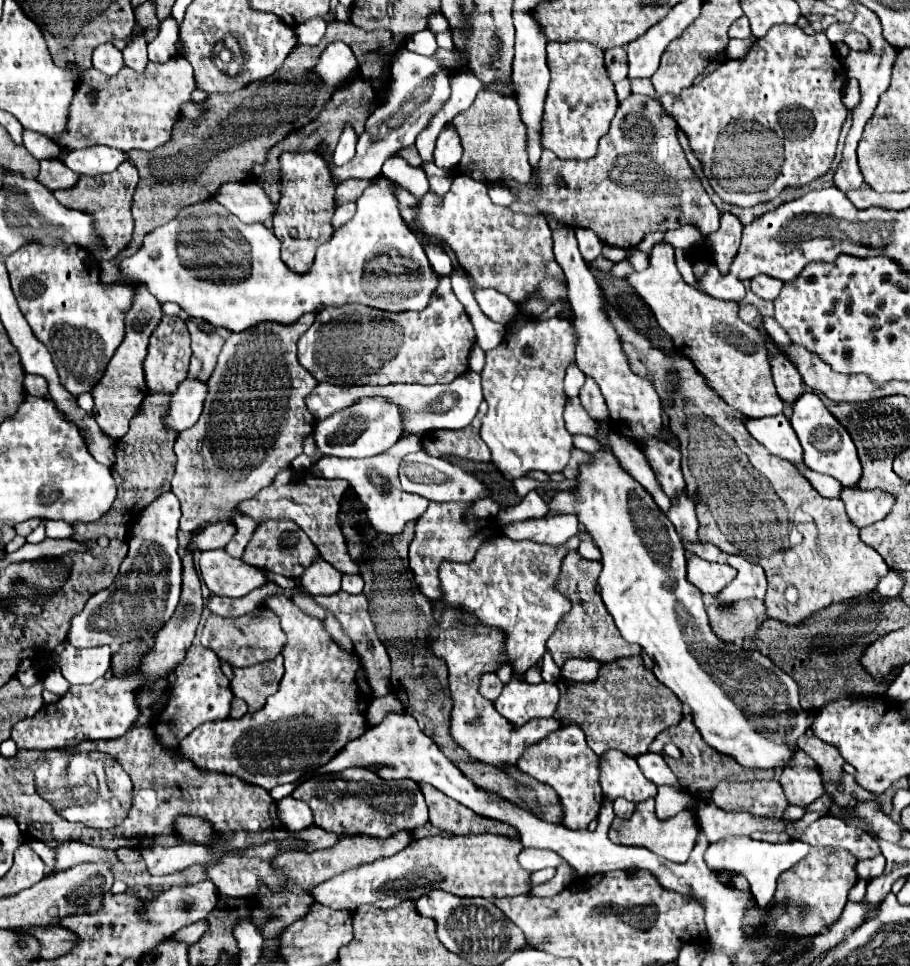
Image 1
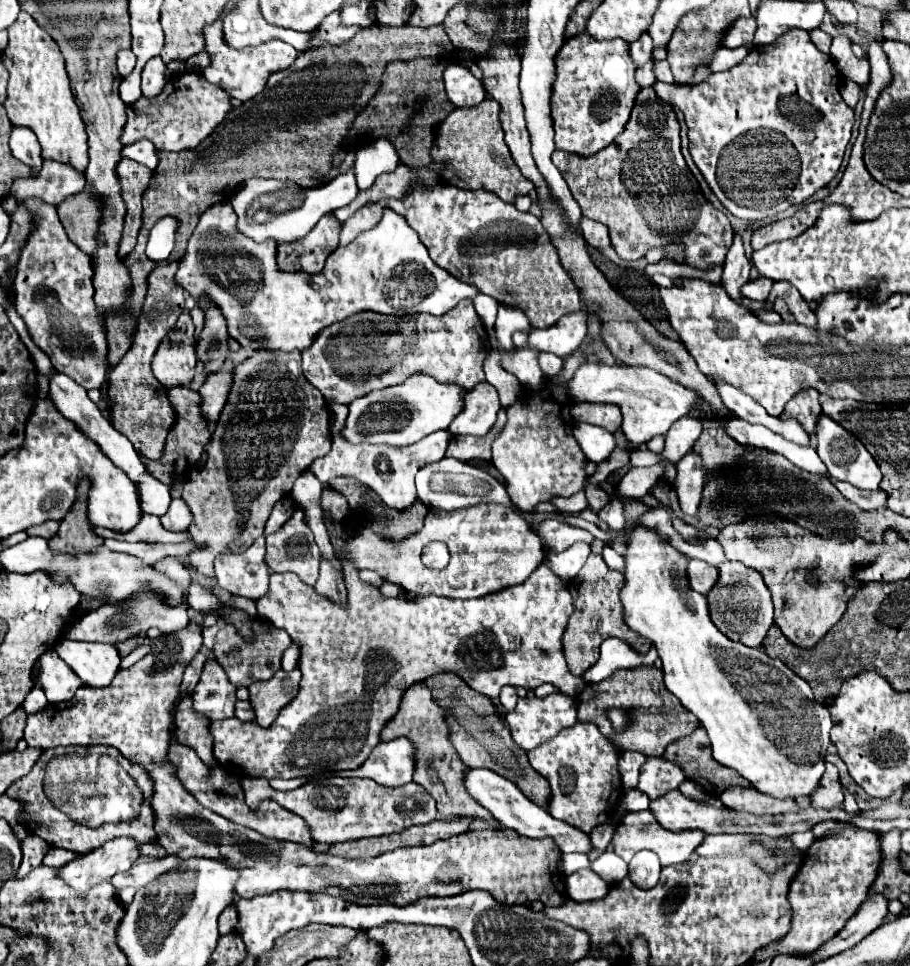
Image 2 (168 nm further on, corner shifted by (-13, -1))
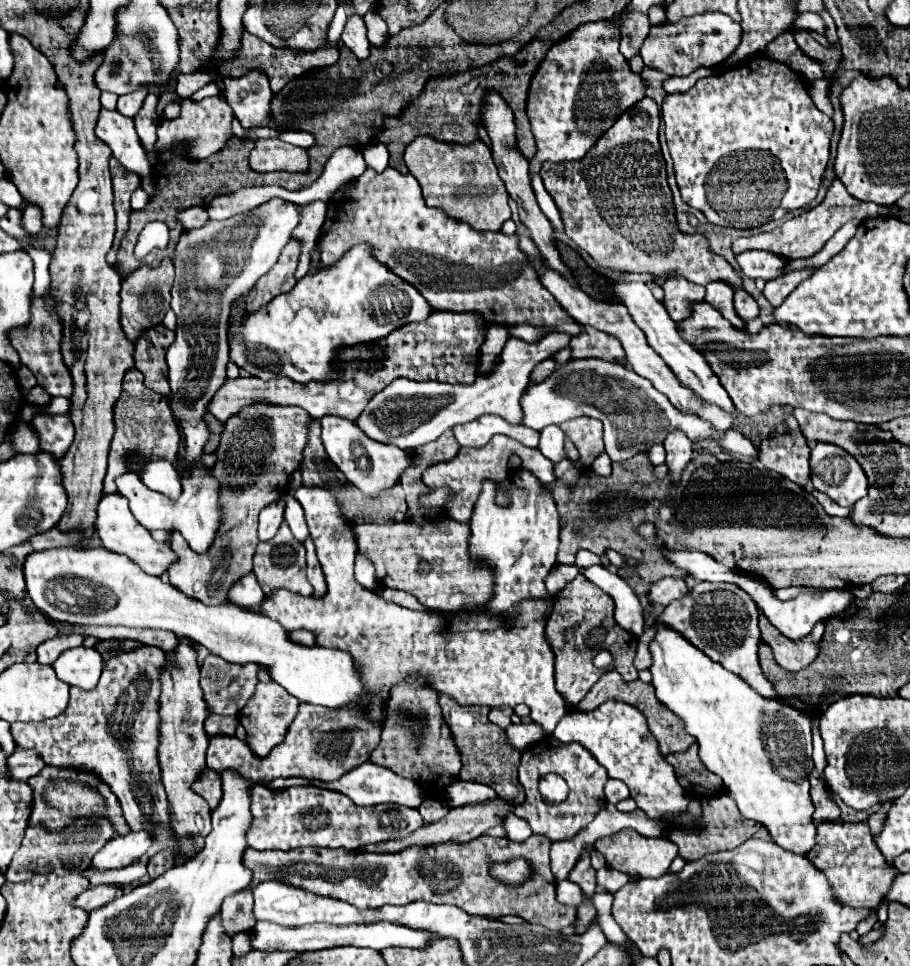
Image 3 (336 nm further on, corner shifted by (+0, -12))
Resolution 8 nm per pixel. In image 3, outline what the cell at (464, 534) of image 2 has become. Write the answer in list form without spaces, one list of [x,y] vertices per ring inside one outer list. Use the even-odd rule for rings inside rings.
[[[444,517],[440,523],[428,523],[428,525],[416,525],[416,523],[392,523],[392,525],[379,524],[354,524],[353,531],[356,535],[358,550],[362,554],[368,555],[372,563],[376,565],[376,579],[384,587],[392,589],[402,589],[416,599],[432,609],[432,611],[444,611],[444,613],[456,613],[464,609],[466,605],[476,607],[476,605],[486,605],[488,599],[492,597],[492,571],[488,567],[476,567],[470,557],[468,557],[468,537],[470,537],[470,525],[468,523],[458,523],[456,519]],[[426,561],[430,565],[428,575],[418,575],[420,563]]]

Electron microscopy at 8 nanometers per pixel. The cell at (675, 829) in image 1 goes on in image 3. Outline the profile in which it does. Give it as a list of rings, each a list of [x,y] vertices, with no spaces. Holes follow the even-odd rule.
[[[624,829],[612,837],[602,837],[594,843],[594,847],[596,847],[596,851],[600,851],[604,855],[608,867],[628,873],[632,877],[662,877],[664,873],[668,873],[670,863],[678,855],[678,849],[672,841],[668,841],[664,837],[648,839],[632,829]]]

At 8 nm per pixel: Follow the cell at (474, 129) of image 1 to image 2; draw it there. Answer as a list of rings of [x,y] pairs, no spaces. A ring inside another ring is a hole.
[[[485,98],[475,108],[457,108],[453,110],[437,128],[435,142],[431,148],[433,160],[447,160],[451,166],[441,172],[443,180],[467,190],[485,188],[495,192],[501,200],[513,202],[517,194],[529,194],[535,190],[535,186],[521,174],[519,166],[513,164],[513,156],[509,152],[509,146],[505,144],[505,134],[499,120],[501,106],[493,98]]]

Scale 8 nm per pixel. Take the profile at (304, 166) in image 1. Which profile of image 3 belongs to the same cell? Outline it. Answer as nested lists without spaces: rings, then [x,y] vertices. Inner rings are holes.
[[[290,241],[282,249],[276,265],[264,277],[260,277],[260,281],[256,283],[252,293],[248,293],[248,297],[244,301],[246,315],[254,313],[256,307],[252,307],[252,305],[258,305],[258,309],[260,309],[260,307],[268,305],[268,301],[272,297],[276,297],[280,293],[288,293],[296,285],[294,271],[296,271],[296,265],[298,265],[298,255],[300,255],[300,243]]]

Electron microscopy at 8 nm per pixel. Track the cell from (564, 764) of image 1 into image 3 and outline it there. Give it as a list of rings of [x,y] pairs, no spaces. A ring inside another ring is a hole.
[[[544,737],[544,741],[538,741],[536,745],[528,747],[521,755],[518,767],[518,781],[522,783],[526,791],[524,803],[514,807],[514,815],[528,821],[534,833],[548,837],[550,841],[566,841],[572,839],[580,829],[584,829],[596,813],[604,807],[604,783],[608,781],[606,769],[580,745],[580,743],[560,743],[554,737]],[[546,773],[558,773],[568,783],[570,793],[568,799],[558,805],[548,805],[542,801],[542,795],[538,791],[538,781]]]

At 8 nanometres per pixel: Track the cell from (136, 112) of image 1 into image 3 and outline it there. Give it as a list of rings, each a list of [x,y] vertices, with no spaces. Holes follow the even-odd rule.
[[[208,97],[198,103],[190,99],[182,99],[182,113],[174,121],[162,121],[158,125],[158,147],[160,145],[174,145],[180,149],[182,157],[188,159],[206,159],[212,153],[218,153],[228,139],[234,137],[232,133],[232,107],[222,97]]]

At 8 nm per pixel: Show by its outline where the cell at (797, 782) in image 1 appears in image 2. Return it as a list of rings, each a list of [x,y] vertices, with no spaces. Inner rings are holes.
[[[825,762],[825,774],[817,790],[809,796],[813,808],[839,808],[843,804],[843,786],[839,780],[839,772],[831,762]]]

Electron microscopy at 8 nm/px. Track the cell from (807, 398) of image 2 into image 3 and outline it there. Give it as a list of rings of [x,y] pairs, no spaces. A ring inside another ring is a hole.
[[[788,415],[784,423],[790,427],[790,433],[776,439],[764,439],[758,459],[766,469],[804,487],[810,479],[810,445],[792,415]]]

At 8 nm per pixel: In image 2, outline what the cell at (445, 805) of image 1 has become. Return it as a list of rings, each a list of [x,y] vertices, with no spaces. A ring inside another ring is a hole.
[[[423,682],[413,684],[409,690],[405,690],[403,698],[401,698],[401,706],[397,710],[397,714],[387,722],[385,730],[381,732],[381,740],[393,740],[397,736],[407,736],[415,742],[417,746],[417,756],[425,756],[417,762],[415,768],[415,782],[421,784],[437,802],[437,810],[439,810],[439,818],[443,820],[451,820],[451,818],[459,818],[459,816],[471,816],[471,818],[481,818],[483,822],[487,822],[491,828],[501,828],[501,824],[493,818],[493,814],[489,814],[485,808],[481,808],[473,798],[469,798],[469,794],[463,790],[461,786],[461,776],[467,770],[467,766],[459,760],[457,752],[453,752],[453,746],[447,738],[449,734],[449,726],[445,722],[445,710],[439,708],[433,698],[429,688]]]

